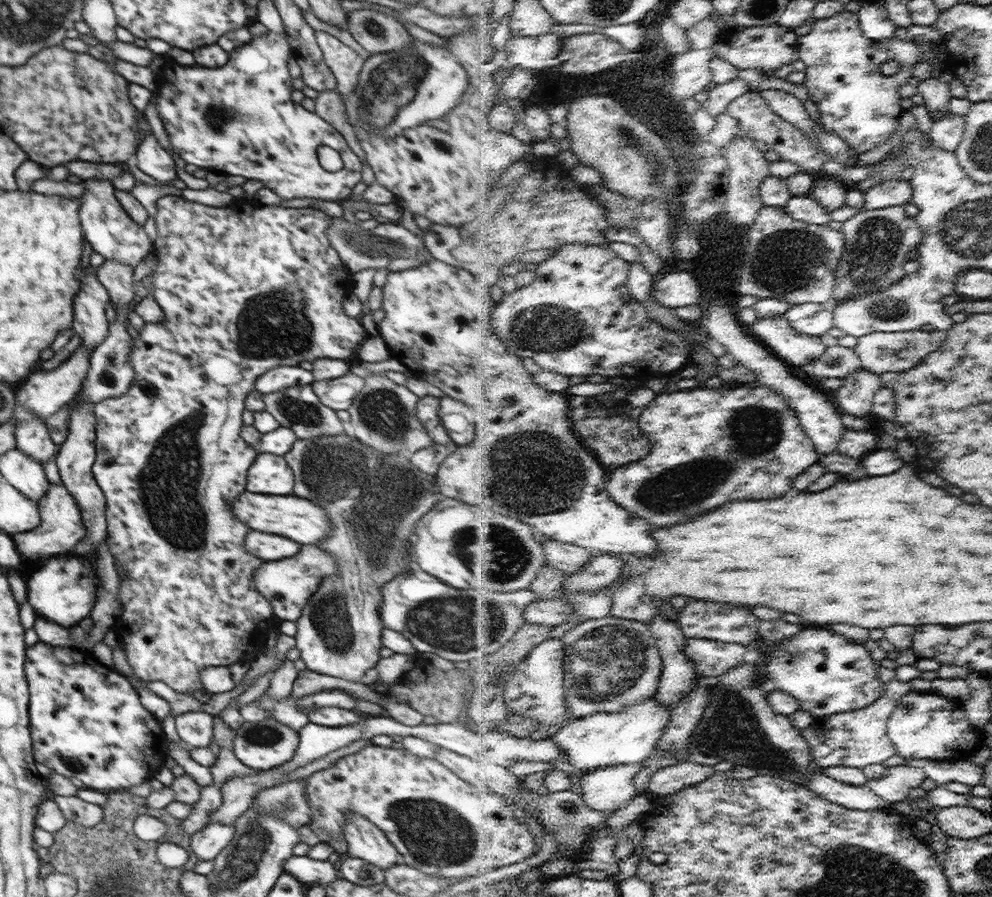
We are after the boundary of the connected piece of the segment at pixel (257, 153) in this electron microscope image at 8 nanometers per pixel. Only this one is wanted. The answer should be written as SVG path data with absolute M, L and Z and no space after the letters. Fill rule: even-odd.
M266 31L264 35L253 36L248 43L229 52L228 62L220 68L206 68L199 64L184 66L172 58L166 58L157 71L157 110L170 146L188 164L206 168L210 172L226 172L260 180L264 182L264 187L278 192L283 200L348 199L353 194L353 188L361 181L362 163L336 128L290 98L294 89L288 70L288 56L291 56L291 48L287 37ZM318 146L330 146L336 150L341 156L343 168L336 172L325 170L318 161Z

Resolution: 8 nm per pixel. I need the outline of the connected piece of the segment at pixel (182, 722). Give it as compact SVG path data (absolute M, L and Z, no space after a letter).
M202 710L175 716L175 727L181 740L195 748L208 747L212 741L213 716Z

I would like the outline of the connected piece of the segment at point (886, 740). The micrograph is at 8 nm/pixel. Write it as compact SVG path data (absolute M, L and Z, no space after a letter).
M894 679L887 684L887 694L867 708L820 717L810 728L803 730L804 736L815 749L815 767L825 769L829 766L852 766L865 769L870 765L884 764L899 754L896 743L889 735L889 722L902 699L913 689L908 681Z

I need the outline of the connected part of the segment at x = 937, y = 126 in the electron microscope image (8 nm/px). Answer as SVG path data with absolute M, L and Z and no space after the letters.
M949 112L944 114L942 118L934 120L929 136L934 141L934 145L949 151L955 151L956 147L963 142L966 128L965 116Z

